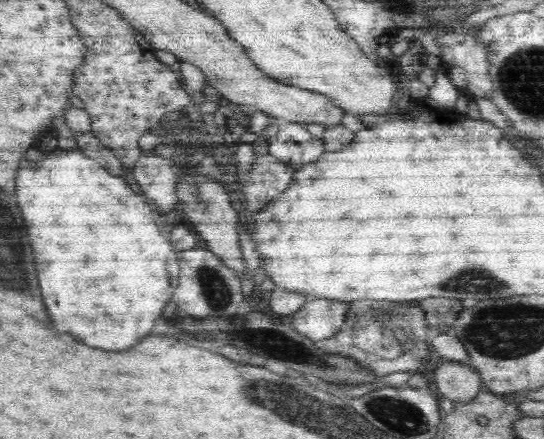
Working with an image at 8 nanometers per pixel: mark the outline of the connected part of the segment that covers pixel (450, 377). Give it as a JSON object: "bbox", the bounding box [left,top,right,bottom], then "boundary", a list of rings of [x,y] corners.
{"bbox":[434,359,481,401],"boundary":[[[442,359],[434,373],[440,397],[448,401],[471,401],[480,391],[481,377],[469,363]]]}

